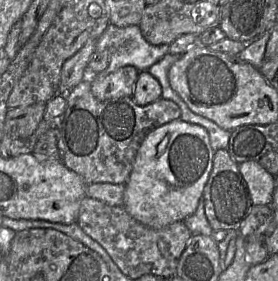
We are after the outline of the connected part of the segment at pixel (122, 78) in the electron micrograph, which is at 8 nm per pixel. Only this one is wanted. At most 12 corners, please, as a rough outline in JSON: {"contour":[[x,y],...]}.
{"contour":[[122,67],[91,82],[99,101],[132,97],[140,71]]}

